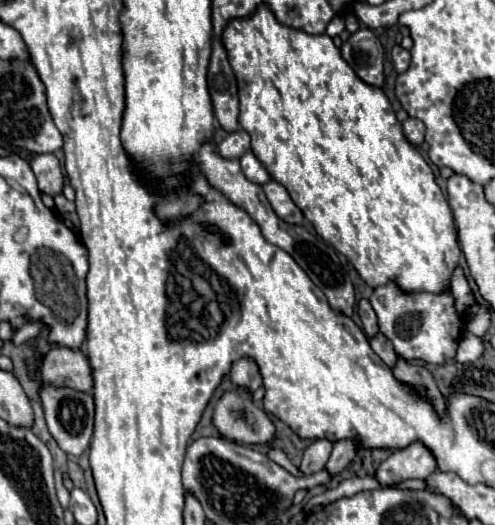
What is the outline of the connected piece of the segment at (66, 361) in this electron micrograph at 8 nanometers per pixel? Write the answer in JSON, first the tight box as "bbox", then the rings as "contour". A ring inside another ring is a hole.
{"bbox":[41,348,93,392],"contour":[[[53,348],[41,366],[41,376],[45,382],[55,386],[69,386],[75,390],[89,392],[93,388],[93,368],[89,358],[81,350],[73,348]]]}

